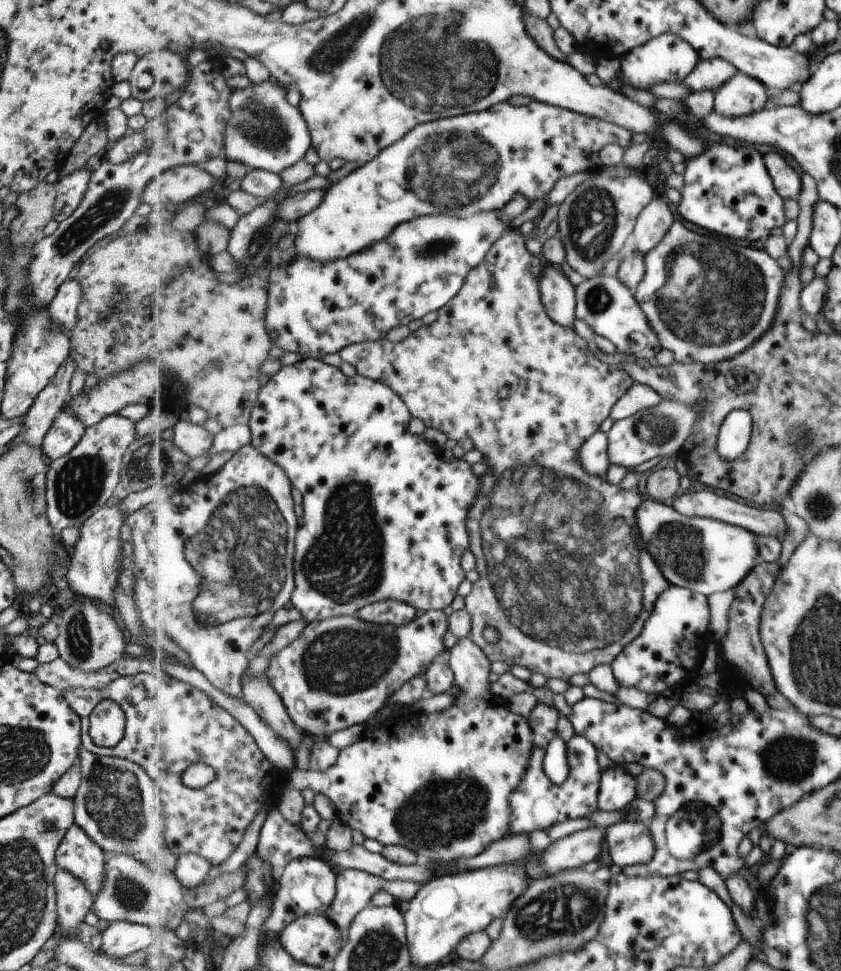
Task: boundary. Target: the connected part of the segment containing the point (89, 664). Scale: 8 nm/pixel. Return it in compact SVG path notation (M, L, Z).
M75 600L60 614L57 625L58 635L52 643L57 649L58 657L71 668L84 673L98 671L125 655L123 634L117 628L117 621L111 618L109 610L96 602Z

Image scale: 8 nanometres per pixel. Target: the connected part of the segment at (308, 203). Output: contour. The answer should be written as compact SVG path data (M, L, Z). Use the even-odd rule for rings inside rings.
M315 189L309 192L289 195L278 204L276 216L285 222L296 224L322 203L325 193L326 190Z

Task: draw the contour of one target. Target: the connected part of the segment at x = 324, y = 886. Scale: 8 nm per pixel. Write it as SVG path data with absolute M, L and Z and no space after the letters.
M303 857L292 860L285 872L279 877L279 886L272 902L271 916L264 924L263 931L274 932L277 937L292 922L305 915L327 914L334 900L338 888L338 873L325 859L321 857Z

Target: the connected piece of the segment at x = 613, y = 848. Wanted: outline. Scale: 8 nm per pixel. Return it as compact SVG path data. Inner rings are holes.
M629 822L606 829L606 855L621 868L646 865L656 853L648 822Z

